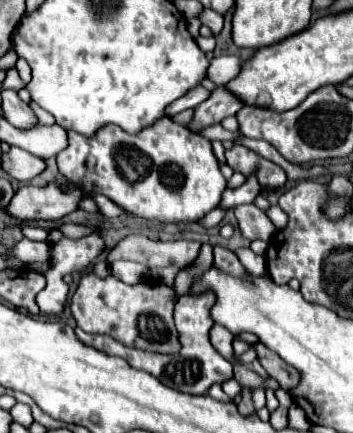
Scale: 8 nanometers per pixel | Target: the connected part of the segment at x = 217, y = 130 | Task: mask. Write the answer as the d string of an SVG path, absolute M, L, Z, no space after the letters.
M211 126L211 128L203 130L203 132L201 132L201 136L209 138L209 140L236 140L242 136L242 133L239 130L234 133L227 132L227 130L223 130L221 126Z

